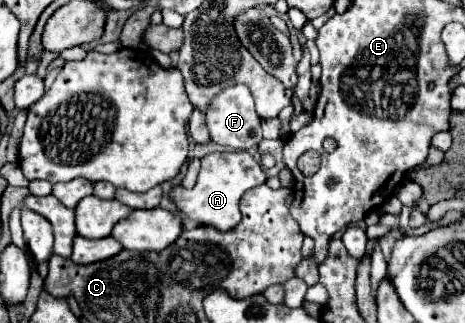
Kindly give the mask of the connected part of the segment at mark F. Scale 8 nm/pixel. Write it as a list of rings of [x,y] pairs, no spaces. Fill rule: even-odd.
[[[234,84],[226,90],[222,90],[212,102],[210,108],[206,110],[206,124],[210,130],[210,138],[216,144],[224,144],[230,148],[252,148],[258,146],[262,140],[262,128],[260,128],[260,118],[254,110],[254,100],[250,90],[244,84]]]

